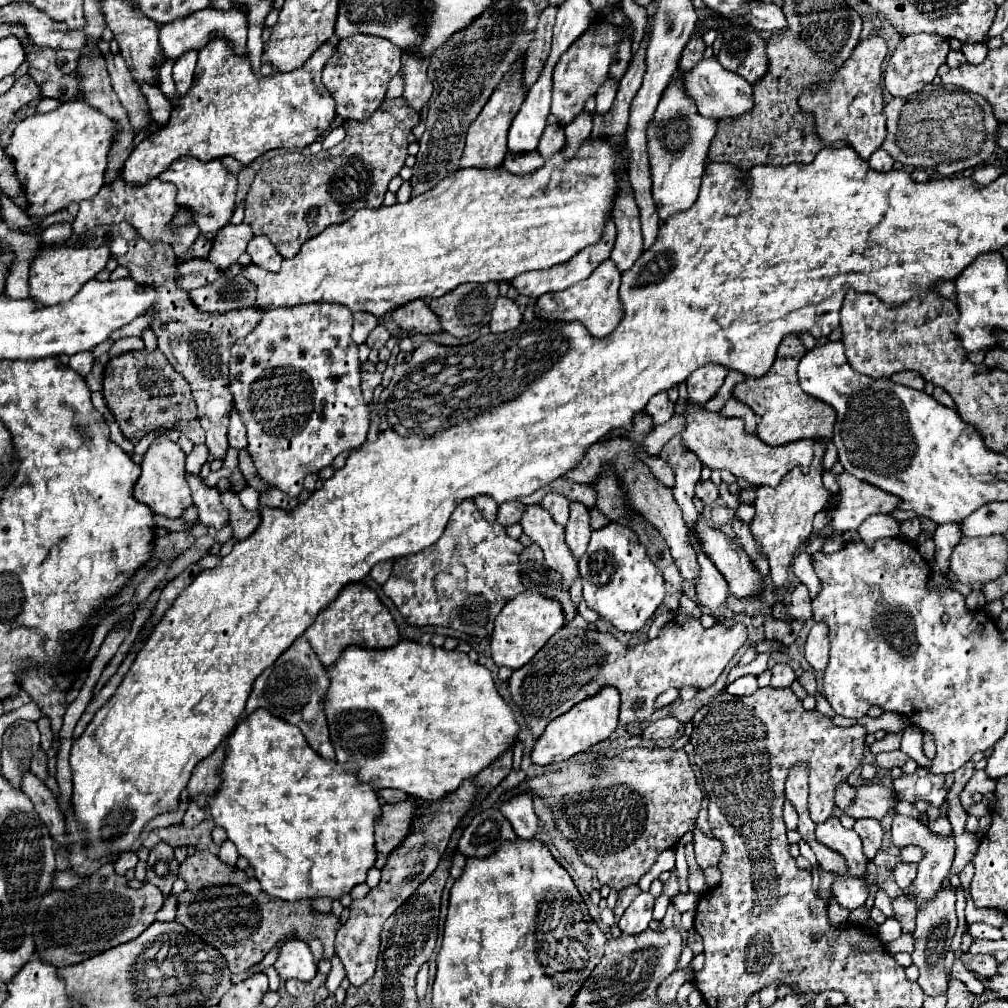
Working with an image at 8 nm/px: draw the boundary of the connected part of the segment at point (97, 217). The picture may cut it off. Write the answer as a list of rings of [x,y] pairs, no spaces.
[[[118,175],[118,179],[114,179],[112,183],[106,183],[100,193],[90,199],[90,201],[82,201],[80,203],[80,215],[82,219],[76,219],[72,223],[72,229],[76,233],[86,233],[98,225],[114,225],[114,223],[130,223],[134,225],[134,229],[138,231],[138,235],[150,243],[170,243],[176,257],[182,257],[192,243],[196,241],[196,237],[200,235],[200,229],[194,227],[170,227],[170,219],[174,217],[176,211],[176,187],[172,183],[162,183],[158,179],[148,181],[146,185],[130,185],[122,175]]]

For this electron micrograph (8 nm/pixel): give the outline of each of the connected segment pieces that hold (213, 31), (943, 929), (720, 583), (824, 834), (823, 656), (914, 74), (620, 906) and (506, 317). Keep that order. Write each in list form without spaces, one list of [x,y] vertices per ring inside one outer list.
[[[202,9],[202,11],[196,11],[192,15],[186,15],[182,19],[174,19],[166,25],[160,25],[160,45],[162,45],[162,51],[168,59],[176,59],[190,49],[200,51],[208,41],[222,37],[222,35],[232,39],[232,43],[240,55],[246,53],[246,15],[240,11]]]
[[[942,885],[932,899],[928,899],[926,903],[922,903],[918,907],[916,931],[914,931],[916,945],[914,945],[912,959],[914,959],[914,965],[920,969],[918,985],[922,987],[924,995],[942,995],[942,993],[946,993],[946,987],[948,987],[948,975],[944,973],[944,957],[946,957],[950,943],[952,943],[952,937],[956,933],[954,903],[956,903],[954,887]]]
[[[690,539],[692,547],[696,549],[698,553],[698,563],[700,563],[700,571],[702,571],[702,577],[698,581],[698,587],[696,587],[696,597],[698,597],[698,603],[712,615],[720,613],[718,609],[724,607],[726,603],[726,597],[730,593],[728,589],[728,583],[726,579],[722,577],[722,573],[714,567],[714,563],[700,551],[696,539]]]
[[[828,817],[824,823],[816,825],[816,839],[826,847],[830,847],[832,851],[838,851],[846,857],[850,875],[860,877],[866,873],[868,859],[862,853],[860,837],[854,829],[844,829],[838,817]]]
[[[816,621],[810,629],[808,641],[806,641],[806,661],[816,669],[824,671],[828,663],[828,625],[824,621]]]
[[[918,33],[918,35],[908,35],[904,37],[892,57],[888,59],[888,67],[884,73],[884,85],[890,91],[892,97],[910,97],[918,91],[922,91],[928,83],[938,73],[938,67],[946,63],[946,55],[950,51],[948,39],[942,39],[940,35],[930,35],[930,33]]]
[[[630,885],[630,887],[626,887],[626,889],[622,889],[620,893],[618,893],[618,903],[616,903],[616,907],[614,907],[614,917],[616,917],[616,921],[618,921],[618,917],[624,913],[624,909],[634,901],[634,897],[640,893],[640,889],[638,889],[638,885]]]
[[[498,297],[496,305],[492,309],[492,321],[490,321],[490,331],[492,333],[502,333],[508,329],[518,327],[522,321],[522,313],[518,305],[510,297]]]

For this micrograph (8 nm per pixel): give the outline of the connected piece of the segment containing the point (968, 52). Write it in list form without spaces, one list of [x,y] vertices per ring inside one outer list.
[[[964,43],[962,45],[962,53],[968,59],[968,63],[972,63],[972,65],[980,65],[984,61],[984,45]]]

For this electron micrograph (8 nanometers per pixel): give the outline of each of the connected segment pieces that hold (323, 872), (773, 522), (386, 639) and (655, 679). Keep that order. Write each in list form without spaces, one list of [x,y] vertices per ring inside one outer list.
[[[258,709],[258,711],[250,713],[228,735],[226,759],[218,769],[218,775],[220,775],[220,785],[218,785],[216,795],[210,799],[212,819],[214,819],[214,823],[218,827],[222,827],[226,831],[228,839],[236,845],[238,853],[248,859],[250,867],[254,869],[254,877],[260,881],[262,891],[266,895],[278,897],[278,899],[284,899],[284,901],[300,901],[300,899],[308,899],[308,897],[310,899],[316,899],[316,897],[340,899],[342,893],[348,893],[354,885],[366,881],[366,873],[368,873],[370,867],[374,867],[374,859],[376,859],[376,851],[374,851],[374,819],[378,817],[378,811],[380,811],[378,795],[374,793],[370,783],[364,783],[364,781],[356,779],[356,775],[354,775],[354,771],[350,771],[350,767],[340,767],[336,761],[322,759],[318,753],[314,753],[296,725],[288,725],[286,721],[282,721],[280,717],[276,717],[276,715],[272,715],[270,711],[264,711],[264,709]]]
[[[818,443],[814,449],[814,463],[810,465],[810,473],[802,475],[802,471],[792,469],[786,473],[776,487],[760,487],[756,491],[756,515],[750,523],[750,531],[754,541],[760,545],[760,553],[770,563],[770,579],[774,589],[780,589],[786,583],[790,565],[796,557],[796,551],[808,543],[812,533],[812,519],[818,511],[822,511],[828,503],[830,493],[822,487],[822,457],[824,457],[826,443]]]
[[[348,583],[338,597],[316,617],[316,621],[306,629],[304,637],[316,651],[322,665],[330,665],[338,659],[344,647],[360,645],[368,649],[386,649],[400,641],[398,627],[386,609],[386,605],[378,599],[378,595],[366,587],[364,583]]]
[[[676,615],[656,639],[648,639],[646,643],[640,643],[636,647],[624,647],[610,633],[562,627],[524,667],[520,667],[512,673],[508,687],[512,693],[514,705],[520,707],[520,713],[534,737],[540,737],[544,727],[552,719],[560,717],[562,713],[566,713],[572,705],[580,703],[582,699],[594,695],[604,685],[612,685],[620,691],[622,723],[628,727],[628,725],[650,719],[650,715],[654,713],[654,699],[670,687],[684,687],[684,685],[700,687],[700,689],[710,687],[720,677],[720,673],[730,663],[730,659],[744,647],[746,639],[748,639],[748,629],[744,623],[734,623],[732,627],[724,627],[724,625],[716,623],[714,627],[704,629],[698,619],[682,617],[682,615]]]

